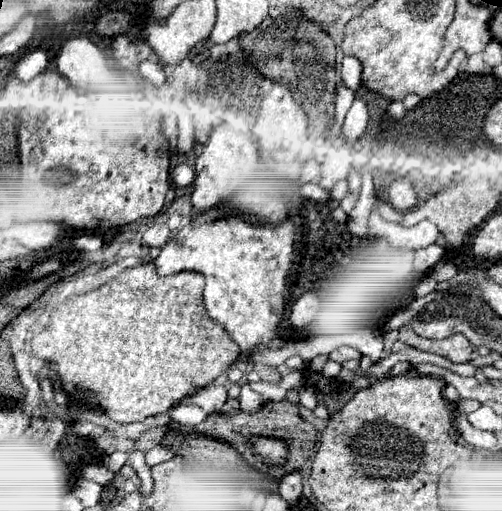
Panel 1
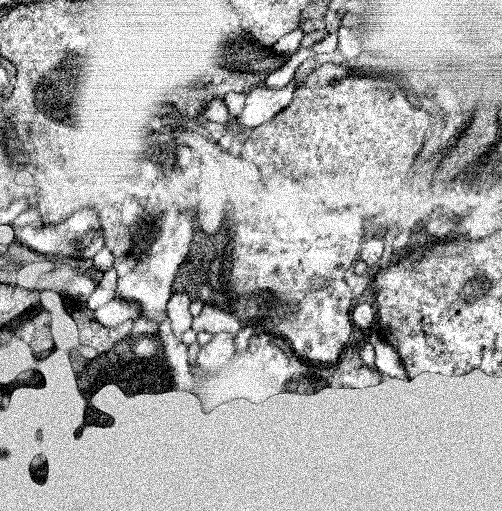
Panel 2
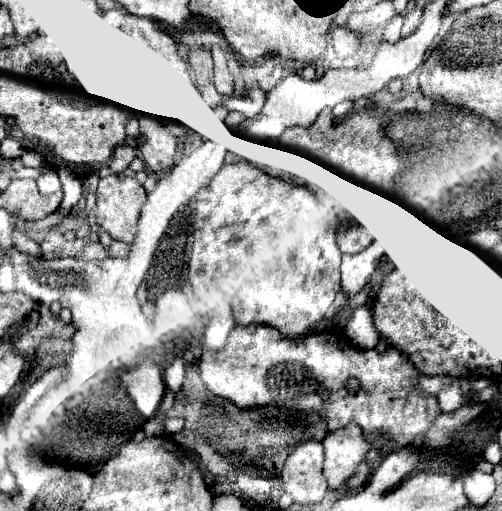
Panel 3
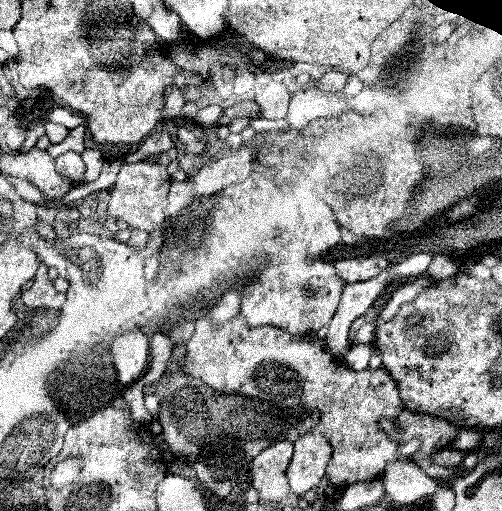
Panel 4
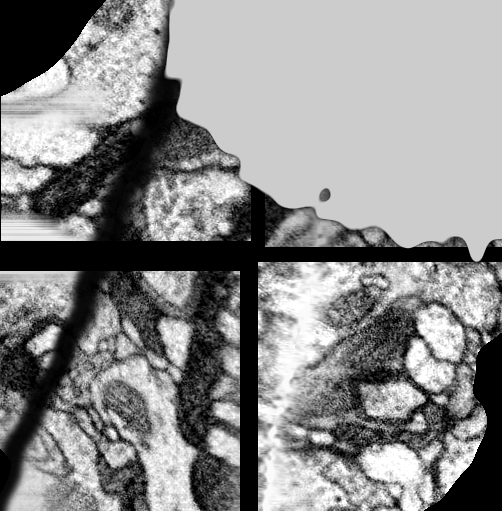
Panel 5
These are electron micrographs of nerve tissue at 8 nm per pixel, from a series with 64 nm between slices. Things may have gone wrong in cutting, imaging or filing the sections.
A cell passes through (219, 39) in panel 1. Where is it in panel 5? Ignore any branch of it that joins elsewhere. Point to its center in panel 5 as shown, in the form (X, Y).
(424, 369)

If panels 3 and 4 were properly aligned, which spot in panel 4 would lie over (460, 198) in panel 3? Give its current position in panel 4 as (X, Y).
(464, 231)

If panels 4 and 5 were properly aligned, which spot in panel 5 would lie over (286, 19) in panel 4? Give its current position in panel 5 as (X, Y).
(122, 82)

